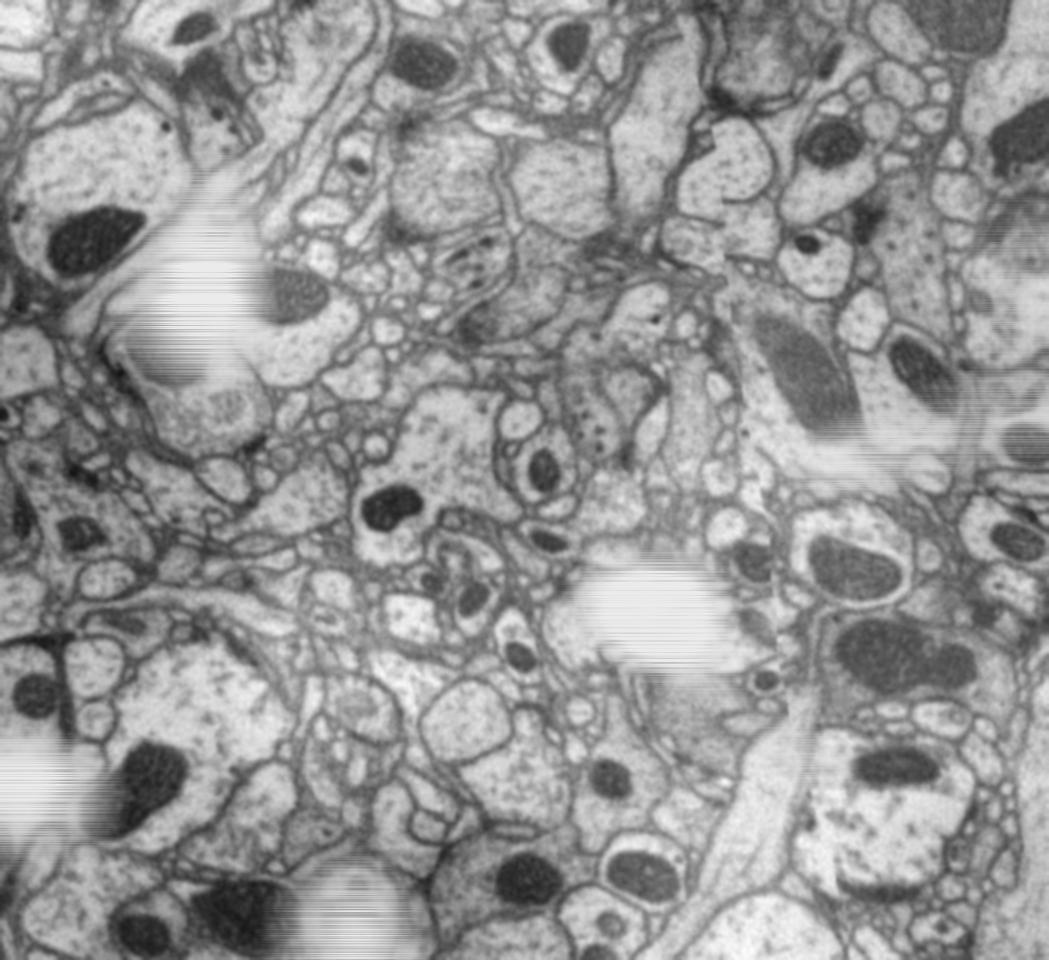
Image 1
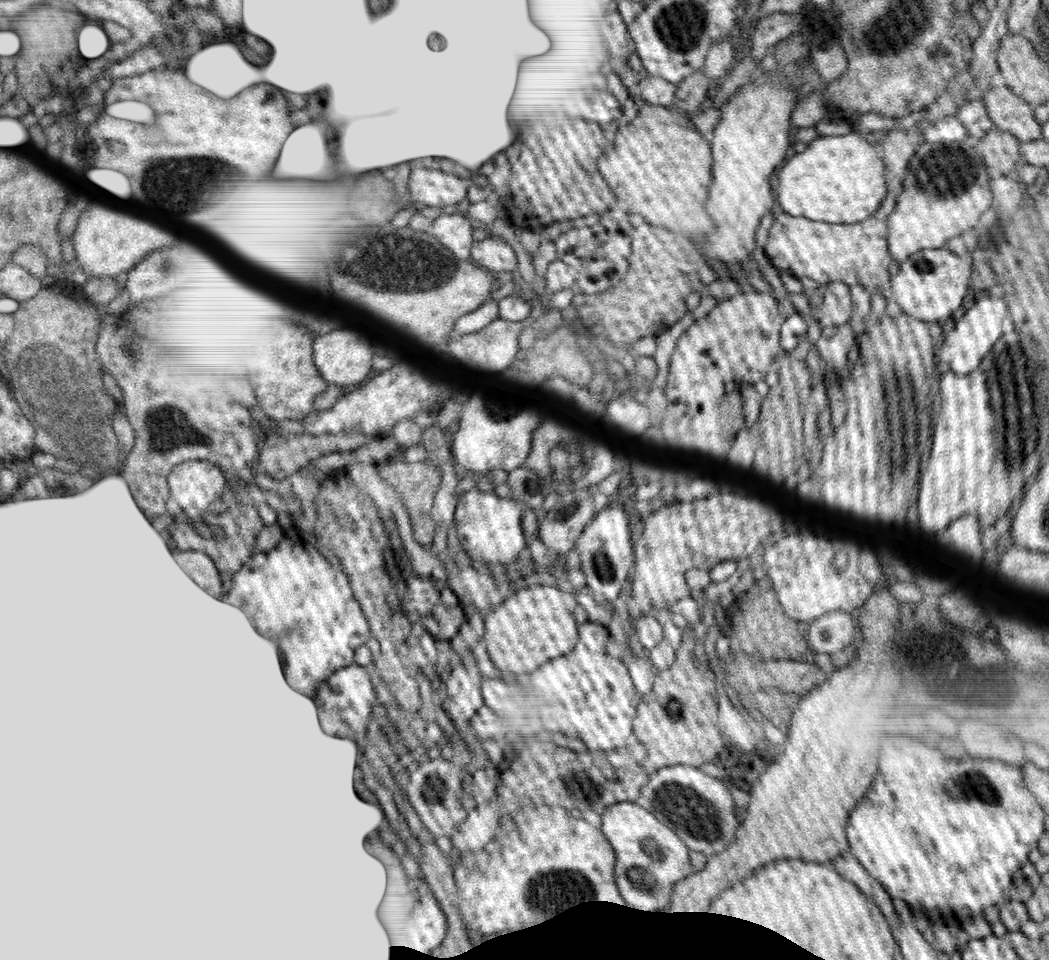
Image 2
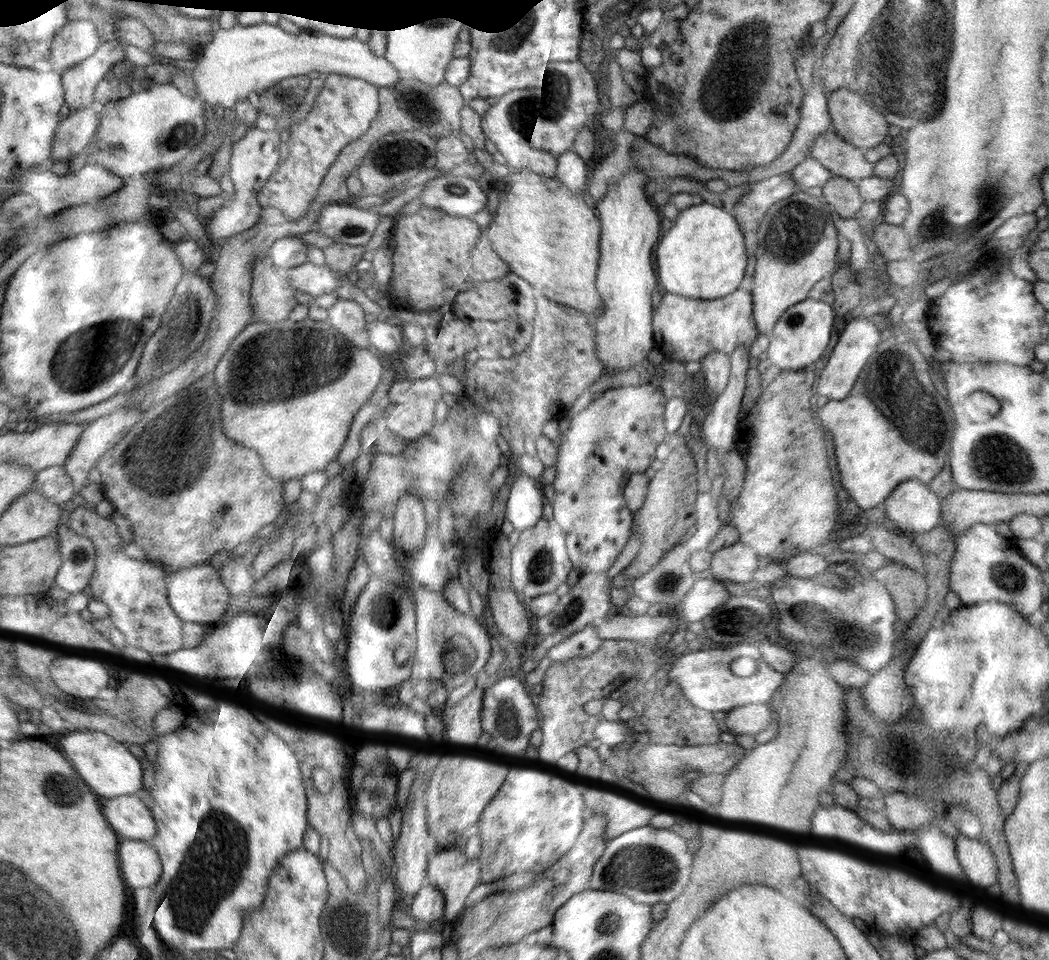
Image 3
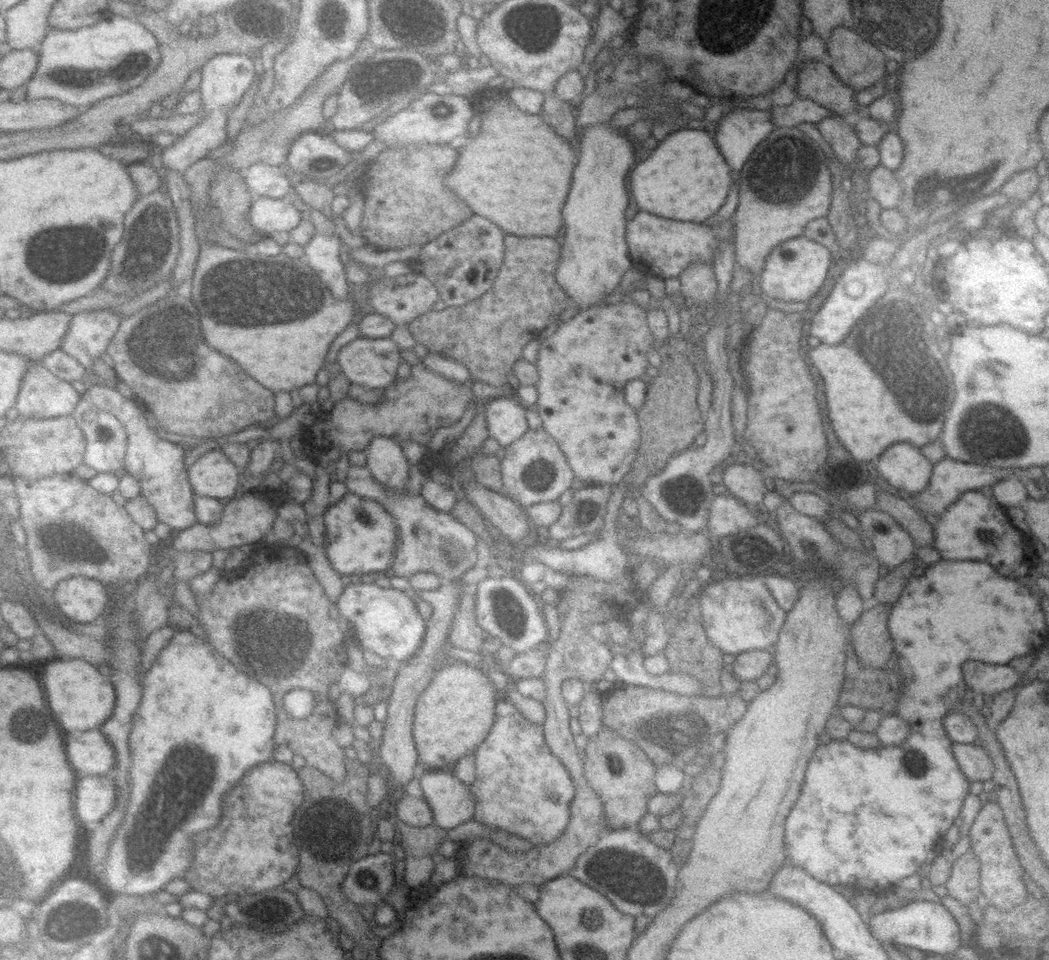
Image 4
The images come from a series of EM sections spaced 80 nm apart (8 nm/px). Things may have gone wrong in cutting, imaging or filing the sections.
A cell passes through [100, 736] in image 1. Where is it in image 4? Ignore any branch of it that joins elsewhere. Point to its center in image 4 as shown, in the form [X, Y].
[93, 754]

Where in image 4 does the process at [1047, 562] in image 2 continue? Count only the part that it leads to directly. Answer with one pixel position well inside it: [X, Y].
[951, 479]

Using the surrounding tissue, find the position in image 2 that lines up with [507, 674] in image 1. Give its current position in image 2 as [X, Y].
[586, 587]

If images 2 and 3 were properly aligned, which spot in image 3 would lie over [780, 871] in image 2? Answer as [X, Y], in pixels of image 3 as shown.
[737, 897]

